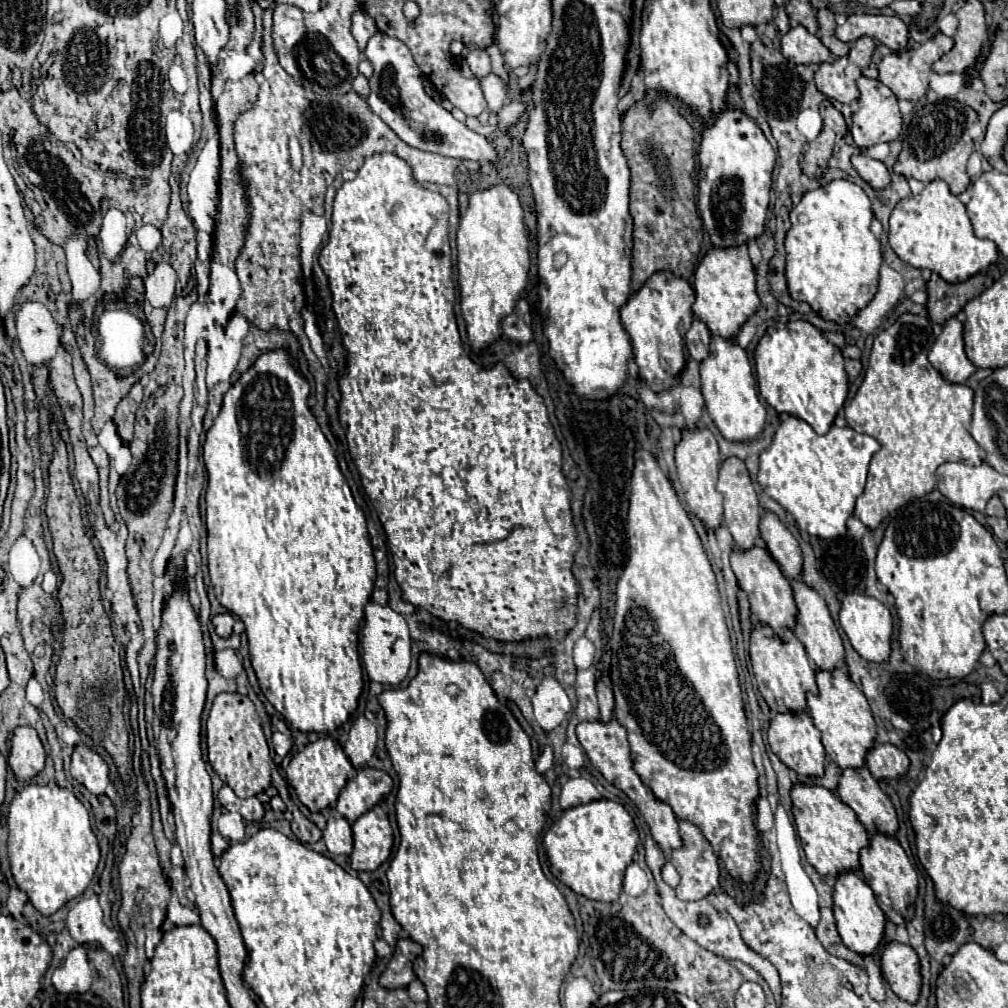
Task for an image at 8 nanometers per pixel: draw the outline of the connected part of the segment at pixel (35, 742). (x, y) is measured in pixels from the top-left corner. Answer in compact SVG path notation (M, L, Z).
M16 727L10 737L10 755L8 765L12 767L16 779L30 781L44 769L46 753L38 739L36 729L32 727Z

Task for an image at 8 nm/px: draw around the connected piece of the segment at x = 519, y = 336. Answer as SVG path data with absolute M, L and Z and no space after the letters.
M518 299L514 311L504 317L502 331L512 343L528 343L532 339L530 329L530 305L526 299Z

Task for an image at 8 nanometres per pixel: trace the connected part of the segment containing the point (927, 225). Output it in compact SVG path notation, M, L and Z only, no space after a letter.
M940 179L928 183L916 197L902 199L890 215L890 247L912 267L930 269L948 283L960 283L988 269L998 259L998 249L988 239L978 239L966 215L966 207Z

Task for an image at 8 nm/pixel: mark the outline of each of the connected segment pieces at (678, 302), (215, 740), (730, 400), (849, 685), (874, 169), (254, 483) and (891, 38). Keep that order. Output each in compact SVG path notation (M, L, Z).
M654 271L644 287L632 293L628 303L620 309L622 325L630 335L632 353L638 363L638 373L654 391L674 385L686 365L684 333L692 321L692 303L694 291L684 277L672 271Z
M220 693L206 721L208 761L238 797L252 797L271 786L272 758L254 703L240 693Z
M712 337L710 353L700 363L700 377L702 377L702 395L706 401L706 409L726 439L744 441L762 435L766 409L758 401L756 381L752 375L748 355L736 341L724 337Z
M842 667L834 671L816 671L816 685L818 695L808 693L806 701L814 727L822 735L822 745L826 753L832 753L836 757L840 769L864 767L864 757L876 739L876 725L866 695L858 689L858 685L848 677Z
M858 153L858 155L852 155L852 165L858 171L858 175L866 183L870 183L870 187L886 189L890 185L890 173L882 161L876 161L876 159L870 159L870 157Z
M280 349L280 351L270 351L270 353L264 353L256 359L254 367L250 367L232 387L230 391L224 395L224 405L222 405L222 411L220 415L214 419L214 425L208 429L206 433L206 441L204 441L204 463L206 463L206 469L208 469L208 489L206 489L206 525L208 525L208 569L210 569L210 579L212 579L212 585L214 585L214 593L218 597L218 601L234 615L238 615L246 627L246 635L248 635L248 645L250 645L250 661L252 661L252 667L254 667L254 673L258 677L258 685L264 693L264 697L274 705L274 709L298 731L316 731L316 733L334 733L338 727L342 727L350 715L356 711L358 707L358 697L362 693L362 687L364 687L364 681L362 681L362 665L360 665L360 657L358 657L358 625L360 621L364 619L364 605L370 601L372 597L372 591L374 591L374 581L376 581L376 561L374 561L374 555L372 555L372 545L370 545L370 537L368 537L368 529L366 529L366 517L362 513L362 509L354 503L354 497L350 493L350 487L338 467L338 461L336 461L336 455L328 443L328 439L324 437L324 433L320 431L312 411L308 409L306 401L308 401L308 393L310 393L310 385L306 383L306 379L300 377L300 373L296 371L296 367L292 365L292 357Z
M850 15L844 25L836 27L836 37L840 41L856 41L864 35L878 39L894 51L908 45L908 27L896 15Z

